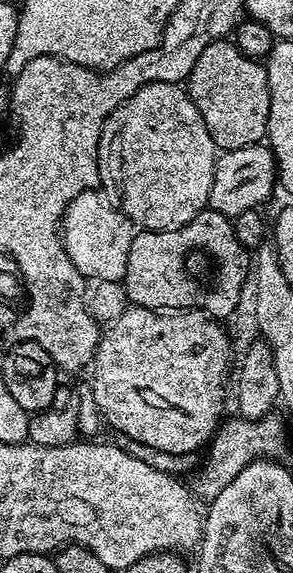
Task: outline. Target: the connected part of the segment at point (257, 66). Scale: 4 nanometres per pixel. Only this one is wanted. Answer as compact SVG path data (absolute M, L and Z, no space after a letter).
M232 39L211 42L199 54L199 62L187 81L189 97L195 102L218 149L230 152L262 143L269 130L269 83L262 61L247 58Z

